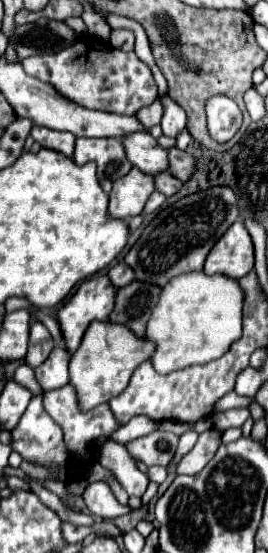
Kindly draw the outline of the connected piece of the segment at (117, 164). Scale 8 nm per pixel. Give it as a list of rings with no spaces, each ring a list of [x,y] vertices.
[[[76,139],[74,163],[86,165],[88,161],[94,161],[98,165],[100,181],[116,181],[132,169],[120,139]]]

